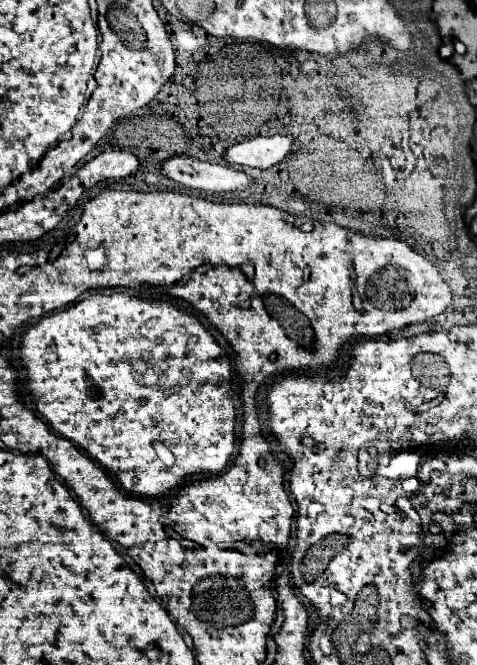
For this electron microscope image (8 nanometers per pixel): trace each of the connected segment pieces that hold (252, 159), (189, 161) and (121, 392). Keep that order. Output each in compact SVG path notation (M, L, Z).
M273 135L273 137L253 137L243 143L229 147L223 153L223 159L229 165L243 165L243 167L257 167L269 169L277 165L293 147L293 139L287 135Z
M185 153L169 157L159 167L159 171L161 175L185 187L199 189L199 191L213 191L213 193L247 189L253 183L253 179L243 171L237 171L229 165L215 165L215 163L199 161Z
M111 289L111 291L99 291L83 301L71 305L65 311L59 311L51 317L43 317L37 325L29 327L23 335L21 343L21 363L27 369L27 387L31 389L31 395L37 403L37 411L51 423L51 427L67 437L71 443L83 447L87 455L95 461L99 461L105 469L109 469L113 475L117 475L121 487L127 493L143 495L143 497L155 497L161 495L181 483L181 479L195 475L195 473L221 473L235 449L235 403L233 403L233 367L229 357L223 353L223 349L217 345L213 335L199 323L195 315L189 315L185 311L175 309L171 303L165 301L145 301L129 297L123 289Z

